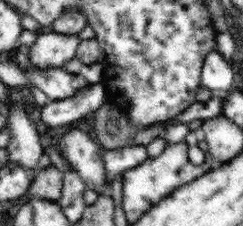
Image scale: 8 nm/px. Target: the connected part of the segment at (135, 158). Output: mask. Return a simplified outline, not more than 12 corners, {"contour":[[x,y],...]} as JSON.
{"contour":[[129,145],[104,151],[108,194],[111,182],[143,164],[147,147]]}

